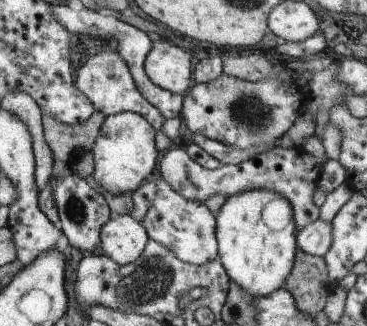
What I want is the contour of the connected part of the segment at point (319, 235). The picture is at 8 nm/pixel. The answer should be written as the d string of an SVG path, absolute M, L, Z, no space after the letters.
M321 218L308 224L297 234L297 246L300 246L303 252L317 257L325 256L329 252L331 242L333 242L333 226L331 222L325 222Z

